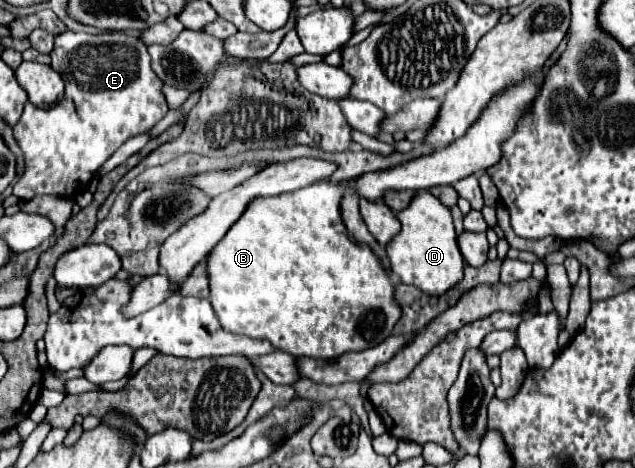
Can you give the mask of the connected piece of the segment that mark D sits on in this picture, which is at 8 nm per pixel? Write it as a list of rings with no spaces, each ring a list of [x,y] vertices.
[[[416,190],[410,206],[396,212],[400,220],[400,232],[386,244],[386,256],[392,276],[402,284],[412,284],[426,294],[440,296],[464,276],[464,258],[458,252],[456,232],[450,210],[438,202],[428,190]]]

